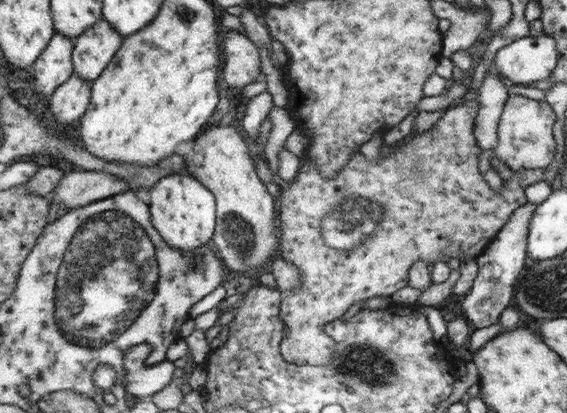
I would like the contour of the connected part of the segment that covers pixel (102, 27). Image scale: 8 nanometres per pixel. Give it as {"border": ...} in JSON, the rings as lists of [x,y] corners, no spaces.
{"border":[[[106,20],[76,38],[73,54],[75,74],[94,82],[114,61],[123,45],[123,36]]]}

